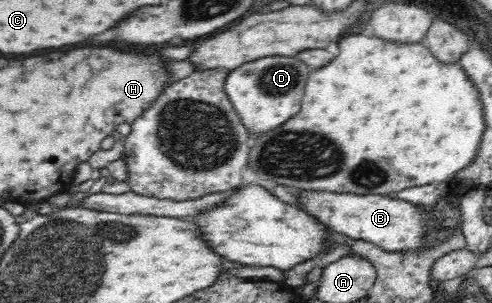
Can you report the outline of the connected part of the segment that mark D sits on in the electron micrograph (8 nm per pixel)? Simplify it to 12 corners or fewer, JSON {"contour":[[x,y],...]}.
{"contour":[[261,57],[224,87],[257,136],[300,111],[310,68]]}

